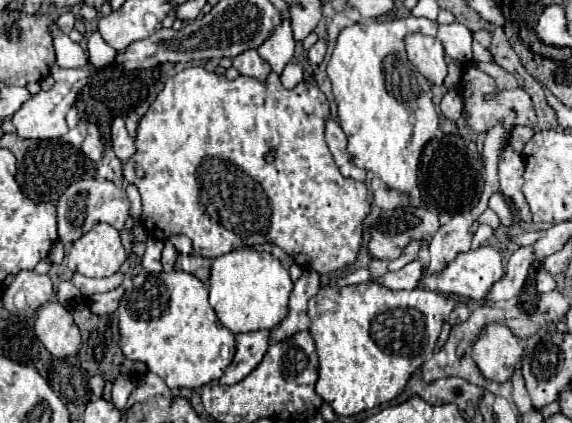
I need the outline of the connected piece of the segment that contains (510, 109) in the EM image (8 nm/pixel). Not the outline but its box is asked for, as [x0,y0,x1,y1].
[460,63,536,133]

